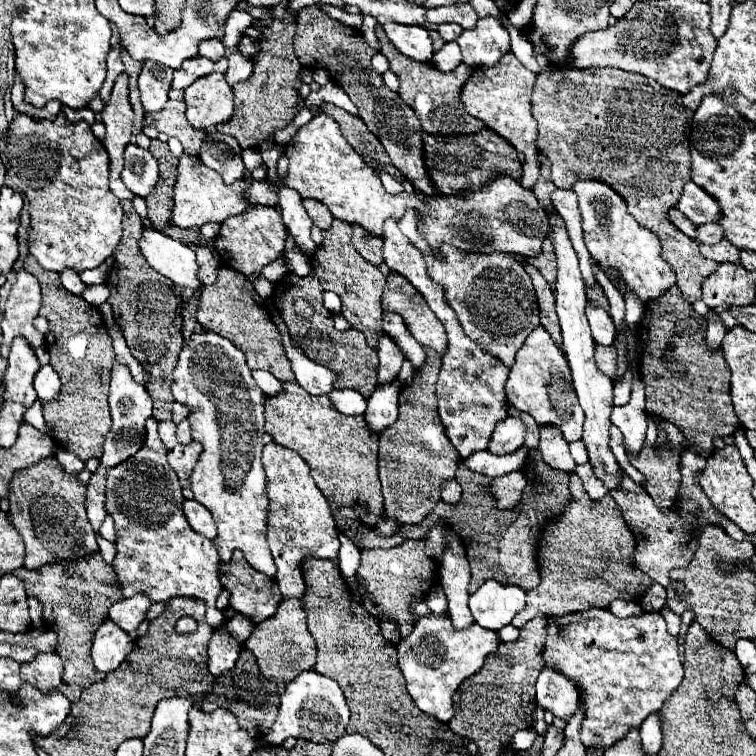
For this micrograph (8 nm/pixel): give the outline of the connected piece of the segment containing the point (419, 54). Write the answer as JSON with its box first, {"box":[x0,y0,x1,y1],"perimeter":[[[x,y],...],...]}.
{"box":[383,24,433,62],"perimeter":[[[385,24],[383,26],[389,40],[395,44],[395,48],[417,60],[417,62],[431,62],[433,58],[433,42],[423,26],[405,26],[405,24]]]}

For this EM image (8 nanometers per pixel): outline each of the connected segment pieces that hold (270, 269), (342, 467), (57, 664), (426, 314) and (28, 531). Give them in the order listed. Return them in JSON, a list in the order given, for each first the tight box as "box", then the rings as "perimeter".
[{"box":[261,256,287,284],"perimeter":[[[279,256],[279,258],[277,258],[277,260],[273,260],[271,264],[263,266],[261,274],[263,274],[269,282],[273,282],[273,284],[275,284],[275,282],[279,282],[279,278],[287,274],[287,258],[285,258],[285,256]]]},{"box":[265,382,383,532],"perimeter":[[[283,382],[283,392],[265,400],[265,432],[273,436],[273,442],[299,452],[299,456],[311,466],[311,476],[319,490],[331,498],[337,506],[351,508],[357,502],[365,502],[369,516],[359,526],[351,526],[353,532],[361,526],[373,526],[383,514],[383,494],[379,482],[379,436],[369,430],[363,416],[341,414],[327,396],[311,396],[297,386],[297,382]]]},{"box":[21,652,61,692],"perimeter":[[[55,652],[39,654],[33,662],[21,664],[21,678],[47,692],[61,684],[61,658]]]},{"box":[381,274,445,356],"perimeter":[[[389,274],[381,302],[383,310],[393,310],[403,316],[407,328],[419,344],[433,348],[439,356],[445,354],[445,328],[407,278],[401,278],[401,274]]]},{"box":[9,456,97,570],"perimeter":[[[55,456],[13,474],[9,504],[11,524],[25,542],[27,570],[39,570],[41,566],[61,562],[63,558],[77,560],[97,554],[97,536],[89,526],[85,512],[85,486],[79,484],[77,476],[65,474]]]}]

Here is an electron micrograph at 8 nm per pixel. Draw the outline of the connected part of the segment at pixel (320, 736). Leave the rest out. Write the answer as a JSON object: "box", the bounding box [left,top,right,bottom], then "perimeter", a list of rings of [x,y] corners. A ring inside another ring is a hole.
{"box":[265,670,349,746],"perimeter":[[[307,670],[287,684],[285,692],[281,694],[279,716],[271,732],[265,736],[265,740],[275,746],[289,736],[297,740],[317,742],[317,744],[335,742],[345,732],[347,722],[349,722],[349,708],[339,684],[315,670]]]}

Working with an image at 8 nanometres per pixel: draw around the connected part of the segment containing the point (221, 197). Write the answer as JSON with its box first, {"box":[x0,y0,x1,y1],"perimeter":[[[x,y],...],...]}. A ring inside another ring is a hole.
{"box":[171,156,279,228],"perimeter":[[[181,156],[177,184],[173,190],[173,208],[171,208],[171,224],[177,228],[199,228],[205,222],[225,222],[233,214],[245,212],[251,204],[267,204],[275,207],[279,204],[277,184],[271,186],[269,180],[239,180],[233,186],[225,186],[221,176],[207,168],[197,156]]]}

